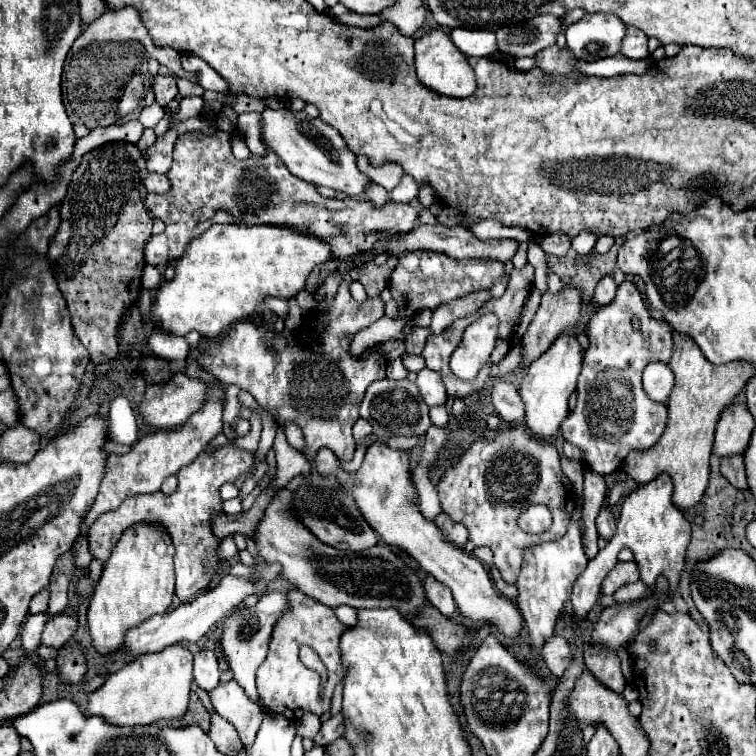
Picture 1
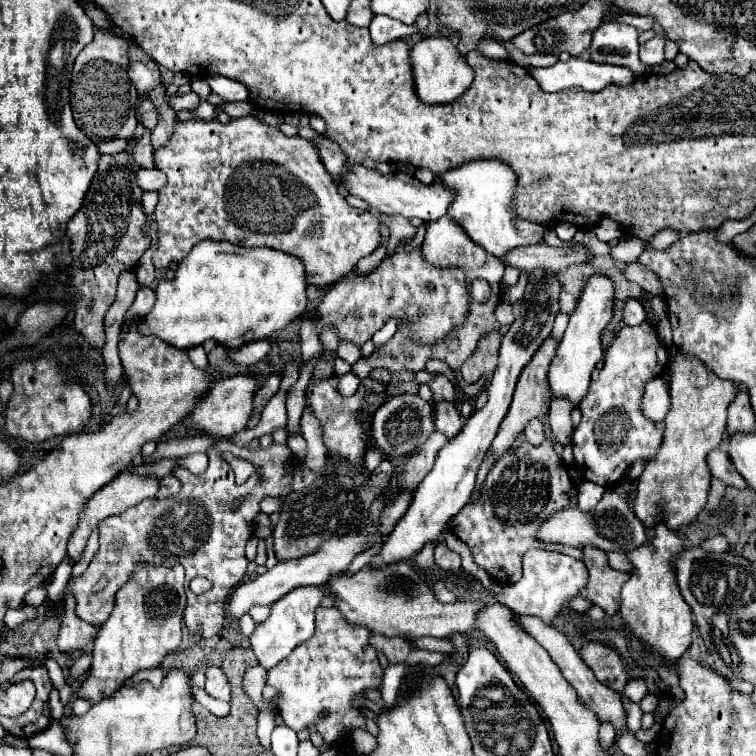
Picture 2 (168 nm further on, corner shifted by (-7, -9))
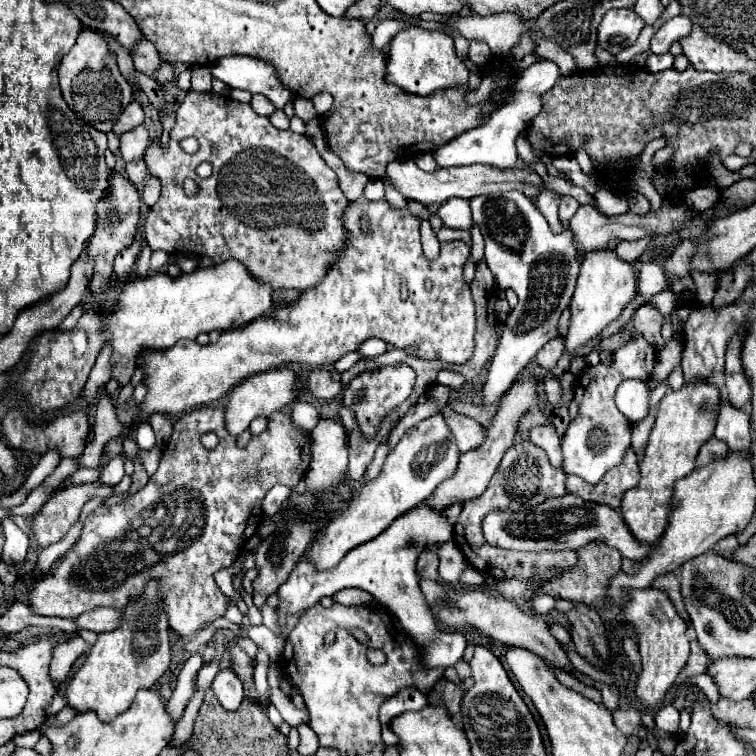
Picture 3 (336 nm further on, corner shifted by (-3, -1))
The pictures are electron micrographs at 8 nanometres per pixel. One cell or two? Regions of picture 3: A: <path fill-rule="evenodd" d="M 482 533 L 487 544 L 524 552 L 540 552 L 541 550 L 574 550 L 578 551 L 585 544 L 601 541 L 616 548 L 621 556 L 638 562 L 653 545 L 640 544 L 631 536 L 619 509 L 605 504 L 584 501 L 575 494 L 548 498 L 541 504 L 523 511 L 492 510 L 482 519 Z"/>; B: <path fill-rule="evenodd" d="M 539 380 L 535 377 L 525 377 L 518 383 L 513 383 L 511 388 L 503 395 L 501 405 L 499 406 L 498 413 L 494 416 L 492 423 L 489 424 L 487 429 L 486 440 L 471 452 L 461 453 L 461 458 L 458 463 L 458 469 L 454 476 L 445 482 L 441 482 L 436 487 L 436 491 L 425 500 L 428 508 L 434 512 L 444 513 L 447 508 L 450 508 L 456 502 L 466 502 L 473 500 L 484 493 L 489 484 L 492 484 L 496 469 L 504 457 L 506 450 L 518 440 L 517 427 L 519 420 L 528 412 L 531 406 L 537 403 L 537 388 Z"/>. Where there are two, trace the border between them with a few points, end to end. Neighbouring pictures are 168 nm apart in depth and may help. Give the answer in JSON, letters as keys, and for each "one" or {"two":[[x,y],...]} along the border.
{"A":"one","B":"one"}

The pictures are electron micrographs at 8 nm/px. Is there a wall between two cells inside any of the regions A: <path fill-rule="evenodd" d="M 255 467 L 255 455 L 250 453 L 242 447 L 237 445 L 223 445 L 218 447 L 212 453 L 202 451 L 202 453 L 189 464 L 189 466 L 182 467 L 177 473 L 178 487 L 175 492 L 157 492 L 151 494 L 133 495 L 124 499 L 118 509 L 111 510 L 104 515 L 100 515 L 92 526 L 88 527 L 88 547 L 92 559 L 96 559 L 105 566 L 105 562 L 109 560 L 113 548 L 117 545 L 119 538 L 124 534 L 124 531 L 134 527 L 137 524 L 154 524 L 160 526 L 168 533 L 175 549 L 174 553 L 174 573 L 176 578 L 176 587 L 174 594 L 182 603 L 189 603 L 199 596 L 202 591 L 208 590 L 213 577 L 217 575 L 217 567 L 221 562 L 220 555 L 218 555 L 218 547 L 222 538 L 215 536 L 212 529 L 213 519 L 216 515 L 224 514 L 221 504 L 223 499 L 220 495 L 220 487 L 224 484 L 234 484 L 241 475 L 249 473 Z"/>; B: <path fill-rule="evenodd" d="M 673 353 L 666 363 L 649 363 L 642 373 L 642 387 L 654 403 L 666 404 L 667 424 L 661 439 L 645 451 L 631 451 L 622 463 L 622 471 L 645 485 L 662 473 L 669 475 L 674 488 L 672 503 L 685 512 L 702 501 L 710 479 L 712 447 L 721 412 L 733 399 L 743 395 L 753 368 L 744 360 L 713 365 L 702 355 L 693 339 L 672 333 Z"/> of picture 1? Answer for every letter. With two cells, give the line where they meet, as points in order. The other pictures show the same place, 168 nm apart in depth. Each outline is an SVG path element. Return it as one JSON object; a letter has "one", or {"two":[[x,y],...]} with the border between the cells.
{"A":"one","B":{"two":[[666,363],[673,375],[673,384],[666,398],[666,403]]}}

